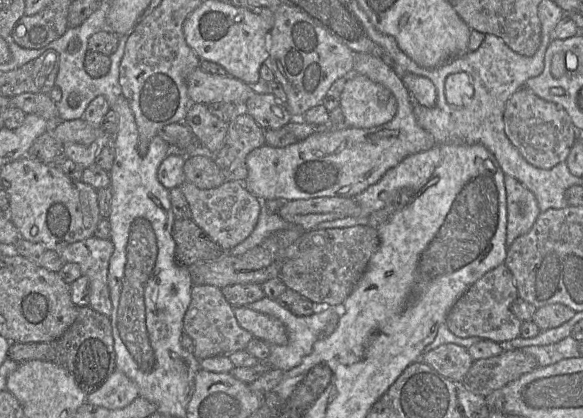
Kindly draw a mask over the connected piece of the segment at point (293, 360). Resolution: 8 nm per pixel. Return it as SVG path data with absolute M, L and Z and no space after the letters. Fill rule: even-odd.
M264 296L262 299L246 305L247 308L278 318L286 327L288 342L285 345L268 344L270 355L267 359L272 369L281 369L284 372L298 366L303 358L309 355L314 343L322 336L333 332L340 318L339 308L330 306L317 306L316 310L308 316L297 316L289 309L280 305L276 300Z

